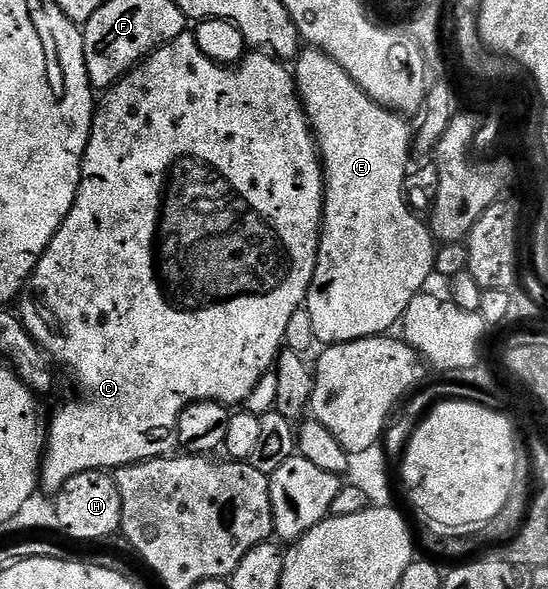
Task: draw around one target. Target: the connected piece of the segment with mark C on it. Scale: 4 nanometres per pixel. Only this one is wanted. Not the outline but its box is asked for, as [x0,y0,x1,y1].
[19,34,325,494]

